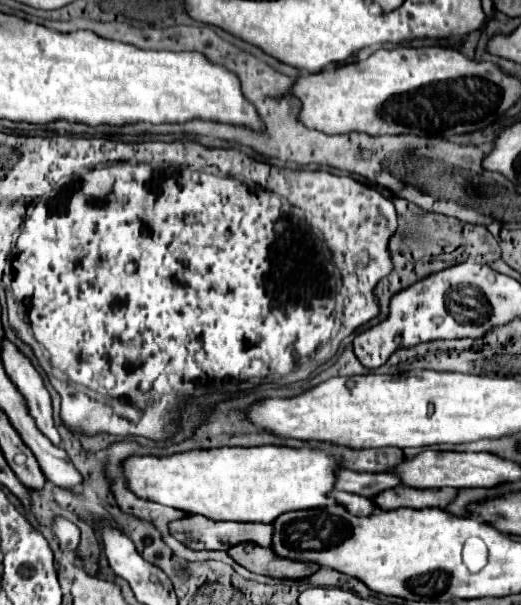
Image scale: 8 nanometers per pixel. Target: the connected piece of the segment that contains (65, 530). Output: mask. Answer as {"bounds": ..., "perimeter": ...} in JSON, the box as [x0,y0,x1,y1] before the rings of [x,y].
{"bounds":[53,518,79,552],"perimeter":[[[55,518],[55,524],[53,524],[53,532],[55,536],[59,538],[59,546],[63,552],[73,552],[79,544],[79,528],[65,520],[65,518]]]}

